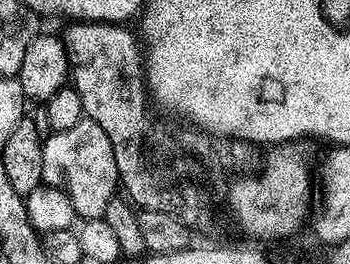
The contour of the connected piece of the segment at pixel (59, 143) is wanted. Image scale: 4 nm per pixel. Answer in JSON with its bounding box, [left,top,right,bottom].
[42,118,120,219]

